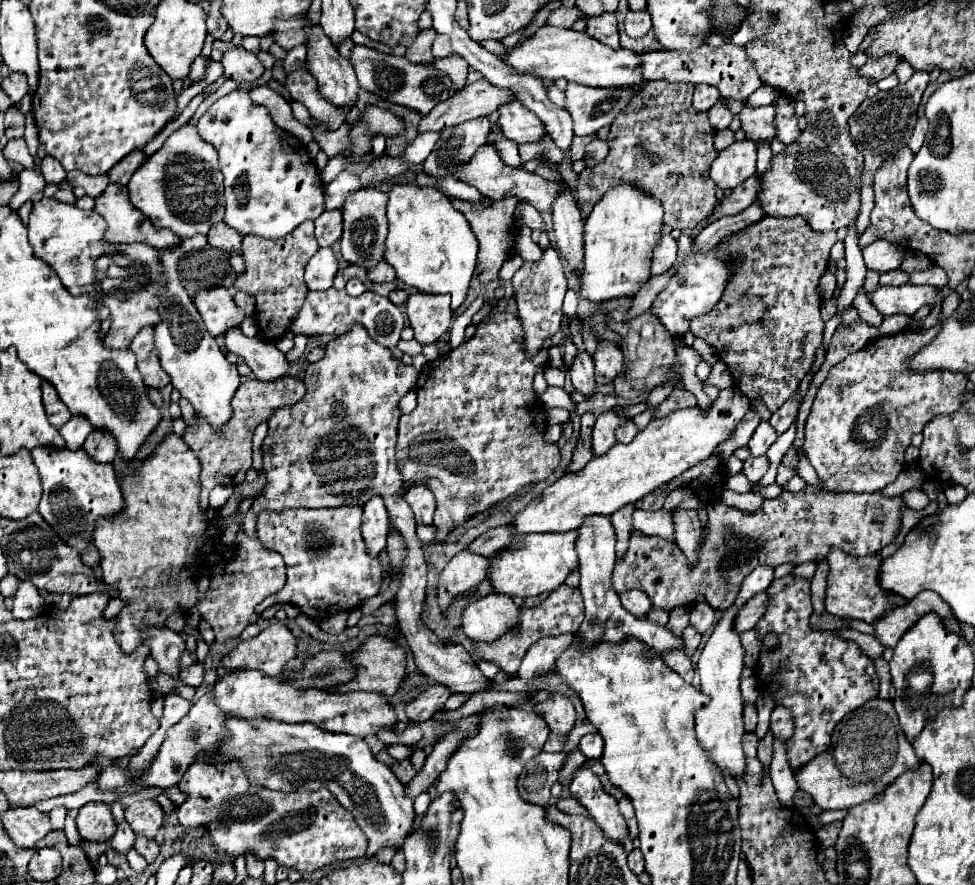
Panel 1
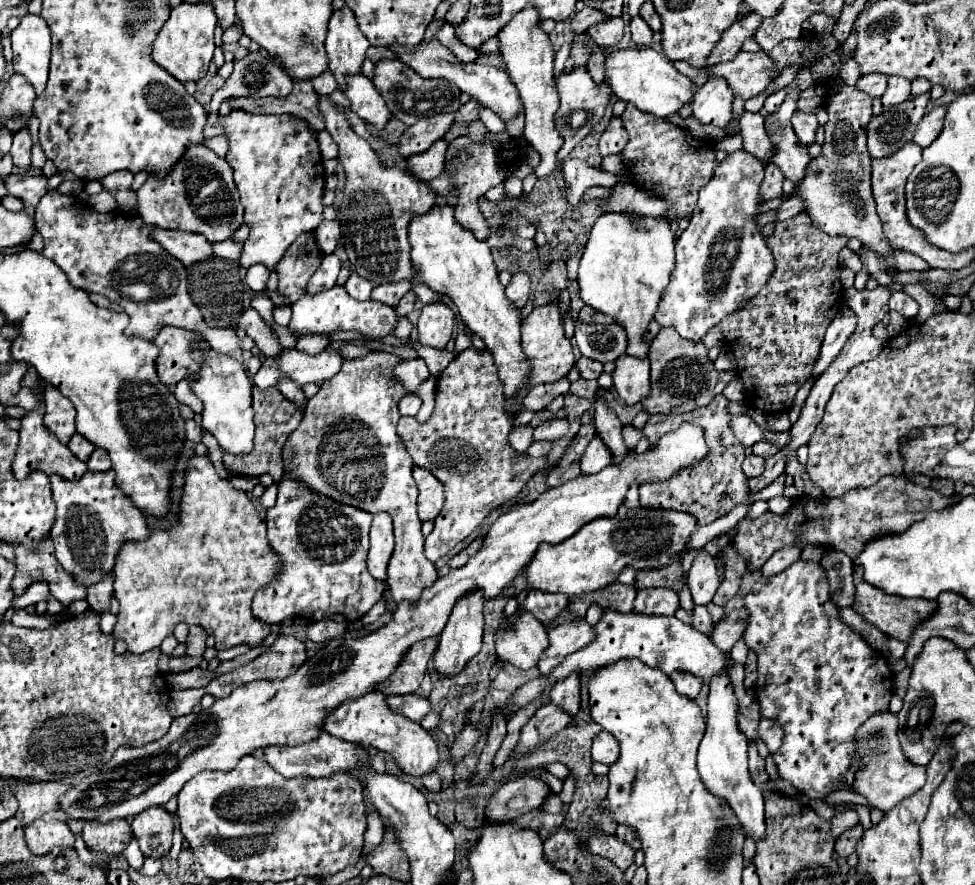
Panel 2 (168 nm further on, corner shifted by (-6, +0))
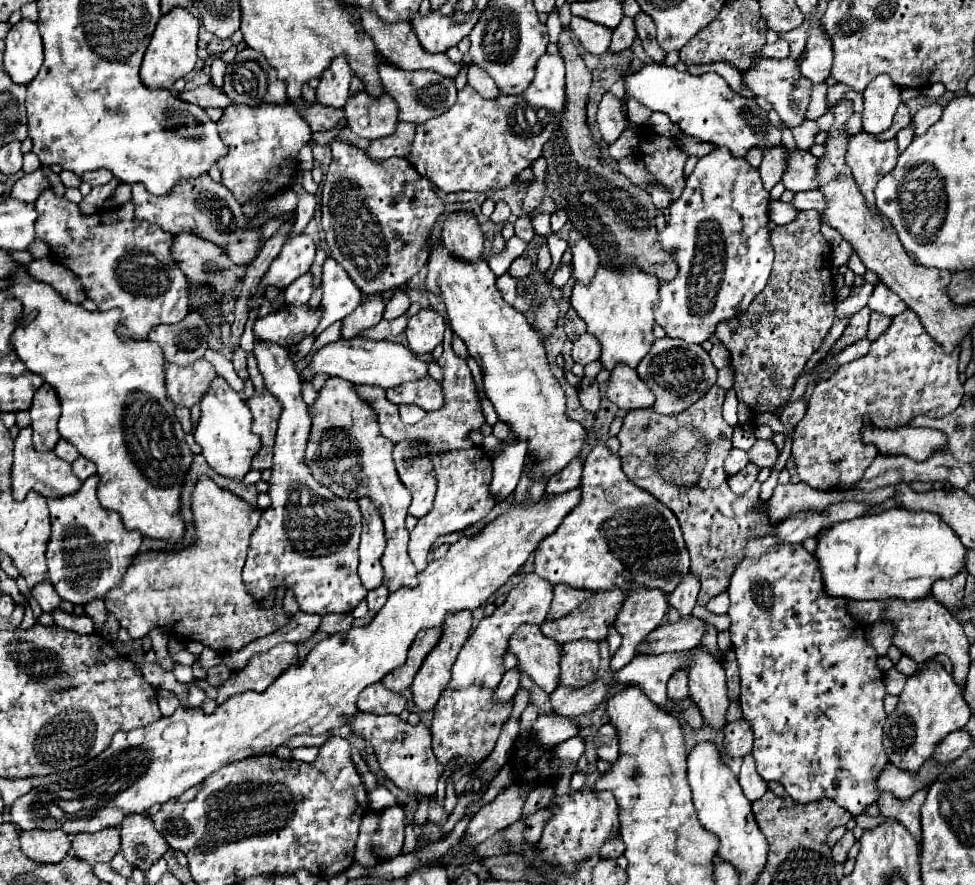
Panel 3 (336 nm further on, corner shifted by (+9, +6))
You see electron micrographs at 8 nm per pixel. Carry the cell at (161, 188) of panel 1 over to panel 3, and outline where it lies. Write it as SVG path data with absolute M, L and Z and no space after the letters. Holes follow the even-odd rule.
M209 175L181 181L169 195L163 197L149 195L149 191L145 191L141 183L137 183L133 185L133 205L135 205L135 219L155 223L163 231L173 235L193 233L205 241L211 241L227 249L227 255L237 265L253 263L259 253L261 235L257 235L257 231L261 229L261 225L253 225L253 221L249 221L243 215L241 203L237 203L233 193L223 183L215 183Z

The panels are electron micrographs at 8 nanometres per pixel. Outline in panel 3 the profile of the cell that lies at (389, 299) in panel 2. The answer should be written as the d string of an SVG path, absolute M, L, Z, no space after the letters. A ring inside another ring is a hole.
M369 295L367 301L363 301L351 315L347 315L343 321L343 337L345 339L355 339L363 331L375 327L383 319L383 309L385 303L381 295Z

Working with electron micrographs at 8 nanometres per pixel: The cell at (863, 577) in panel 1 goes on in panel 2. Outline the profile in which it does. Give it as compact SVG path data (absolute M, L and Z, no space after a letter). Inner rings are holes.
M854 567L854 585L856 585L856 597L854 597L852 609L856 613L860 613L868 623L876 625L882 633L886 633L894 639L900 639L904 643L908 643L912 629L936 609L936 601L904 599L904 597L898 597L898 595L884 595L880 589L872 587L870 583L866 583L862 579L862 567Z

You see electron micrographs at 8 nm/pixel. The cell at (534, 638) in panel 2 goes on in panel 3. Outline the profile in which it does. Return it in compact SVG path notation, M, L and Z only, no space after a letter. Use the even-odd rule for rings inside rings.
M521 625L509 641L509 651L515 653L519 657L519 667L523 673L527 673L543 691L553 693L559 683L557 679L561 679L561 669L559 669L559 661L561 661L561 645L553 643L553 639L545 637L539 629L539 625Z

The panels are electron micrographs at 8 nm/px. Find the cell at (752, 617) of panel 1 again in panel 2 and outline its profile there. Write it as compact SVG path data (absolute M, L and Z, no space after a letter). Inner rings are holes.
M734 609L728 617L720 619L714 625L714 631L712 631L710 639L712 639L714 645L718 645L720 651L730 653L734 643L744 637L744 629L746 627L748 627L748 611Z

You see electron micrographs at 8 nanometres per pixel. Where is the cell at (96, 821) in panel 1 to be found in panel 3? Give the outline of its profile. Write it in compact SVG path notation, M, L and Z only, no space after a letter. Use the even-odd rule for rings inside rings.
M115 827L97 833L81 833L75 835L73 839L75 857L91 865L109 863L113 855L119 851L119 847L121 847L121 839L119 839L119 829Z

